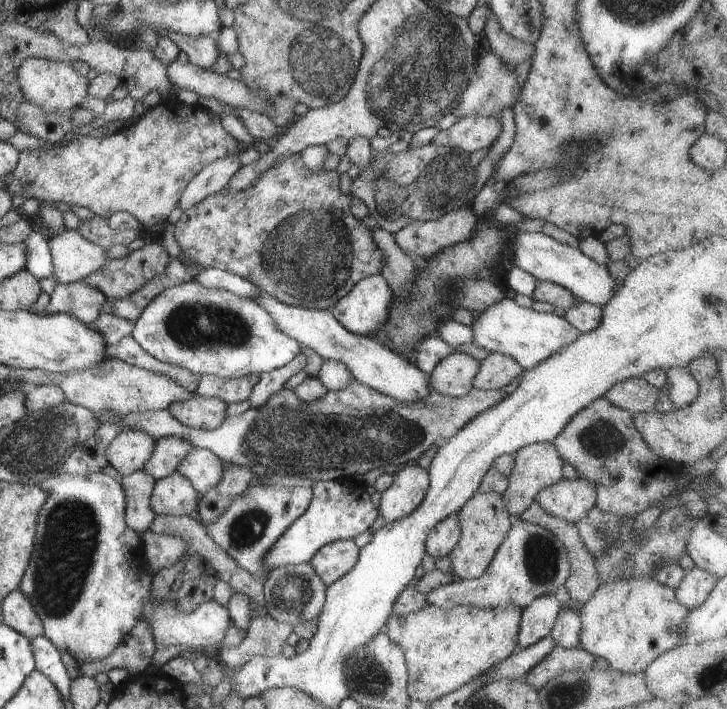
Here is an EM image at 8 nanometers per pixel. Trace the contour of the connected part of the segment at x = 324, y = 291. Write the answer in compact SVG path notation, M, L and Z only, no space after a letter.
M298 155L289 156L284 162L275 167L270 167L265 173L262 173L260 180L249 189L232 193L226 188L211 194L201 200L198 204L187 208L175 224L175 238L182 250L182 256L187 263L195 262L201 269L220 268L224 272L232 272L242 276L258 286L262 292L272 295L280 302L287 305L306 307L309 309L329 309L333 307L339 298L342 298L359 281L367 276L378 274L385 266L385 256L381 248L375 244L373 232L357 219L350 210L350 201L352 194L340 191L339 172L334 170L316 169L311 171L300 160Z

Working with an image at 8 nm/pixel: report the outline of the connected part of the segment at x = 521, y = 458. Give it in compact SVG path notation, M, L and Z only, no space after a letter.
M554 442L534 443L518 450L515 455L515 465L513 471L508 476L509 485L502 495L506 508L513 516L513 520L524 512L534 501L540 490L562 480L563 458L560 456Z

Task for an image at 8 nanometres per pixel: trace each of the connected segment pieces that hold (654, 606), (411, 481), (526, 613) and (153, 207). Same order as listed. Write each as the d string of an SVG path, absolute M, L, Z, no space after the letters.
M652 576L614 579L602 583L596 589L594 596L579 607L581 618L579 646L594 657L602 656L609 666L623 673L644 673L657 656L678 645L686 644L681 640L681 626L689 612L687 606L678 602L672 587L663 585Z
M415 461L402 465L393 477L394 482L383 492L380 502L379 514L386 523L404 518L416 510L430 486L429 472Z
M554 593L537 596L524 607L520 619L517 650L529 647L550 635L561 609L562 603Z
M164 98L140 118L123 126L111 136L80 135L64 146L58 145L44 150L25 149L19 152L20 158L16 166L2 179L2 189L25 199L37 198L51 204L63 201L72 206L86 206L105 220L119 210L126 210L139 220L140 226L148 229L153 224L167 222L170 212L179 206L183 189L203 166L226 155L239 155L244 147L245 145L222 127L219 116L212 111L199 104L184 104L178 98Z

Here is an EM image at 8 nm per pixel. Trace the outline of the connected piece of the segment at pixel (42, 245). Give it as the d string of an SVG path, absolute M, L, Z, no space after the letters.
M32 231L22 243L26 252L26 269L37 278L51 278L54 265L48 239L41 233Z

